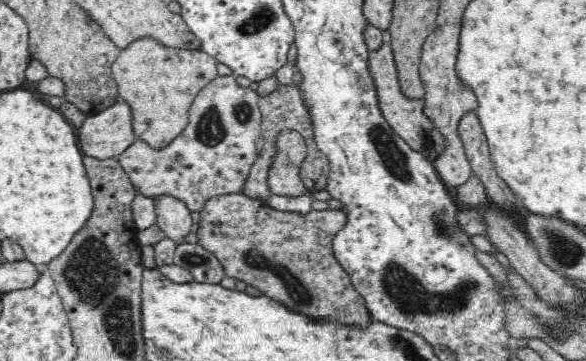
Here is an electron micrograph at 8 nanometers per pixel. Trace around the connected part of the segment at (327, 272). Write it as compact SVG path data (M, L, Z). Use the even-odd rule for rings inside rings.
M231 193L229 195L212 197L212 199L207 201L203 207L204 208L200 211L200 220L196 231L198 244L200 244L205 250L210 251L213 255L215 255L215 257L219 260L219 263L222 265L227 277L233 277L236 281L244 281L248 285L257 287L257 289L259 289L261 293L265 293L265 296L269 299L283 303L283 305L285 305L287 309L291 309L293 313L300 313L305 317L312 317L314 321L338 323L339 325L352 325L352 327L356 327L357 329L365 329L365 327L369 327L369 323L371 323L373 317L370 314L369 308L365 305L366 301L354 288L348 273L337 263L336 258L332 254L333 236L340 229L343 229L343 227L345 227L345 223L347 222L347 212L345 212L345 210L327 209L318 211L312 209L305 215L295 212L281 213L281 219L277 219L277 217L275 217L275 221L277 221L277 229L279 229L279 225L281 225L281 233L275 233L275 235L255 235L255 229L265 229L265 227L267 227L267 221L269 221L269 225L271 225L271 217L273 217L273 215L267 215L267 213L271 211L271 207L269 207L266 202L261 202L258 199L247 197L243 193Z

